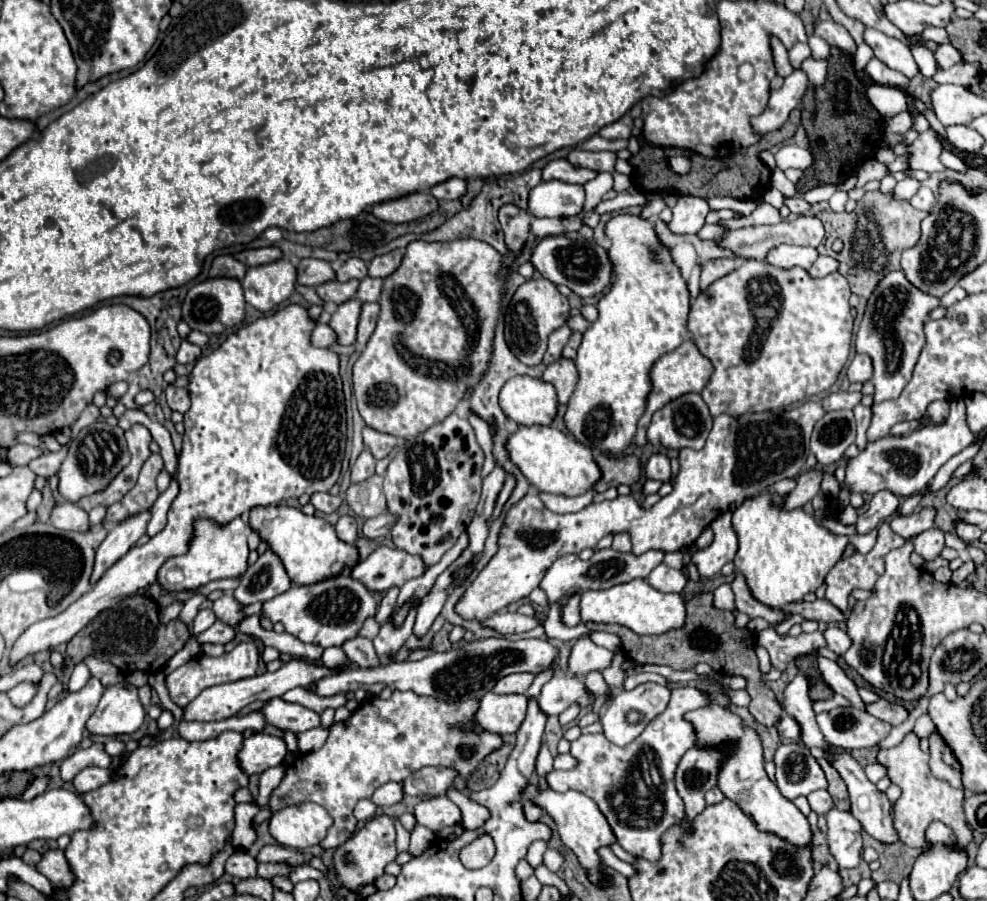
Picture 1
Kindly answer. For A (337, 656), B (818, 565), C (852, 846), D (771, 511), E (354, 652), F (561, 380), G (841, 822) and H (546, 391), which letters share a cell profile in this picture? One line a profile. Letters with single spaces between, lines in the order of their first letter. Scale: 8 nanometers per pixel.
A
B D
C G
E
F
H

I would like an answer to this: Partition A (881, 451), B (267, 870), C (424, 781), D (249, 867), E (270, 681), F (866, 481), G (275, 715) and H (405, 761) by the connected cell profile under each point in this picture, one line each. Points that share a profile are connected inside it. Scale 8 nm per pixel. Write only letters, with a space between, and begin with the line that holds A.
A F
B
C
D
E
G
H

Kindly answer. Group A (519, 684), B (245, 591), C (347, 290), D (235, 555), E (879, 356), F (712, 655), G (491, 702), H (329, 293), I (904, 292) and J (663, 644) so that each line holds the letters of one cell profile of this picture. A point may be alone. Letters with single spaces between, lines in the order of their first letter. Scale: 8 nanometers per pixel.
A
B
C H
D
E I
F J
G

